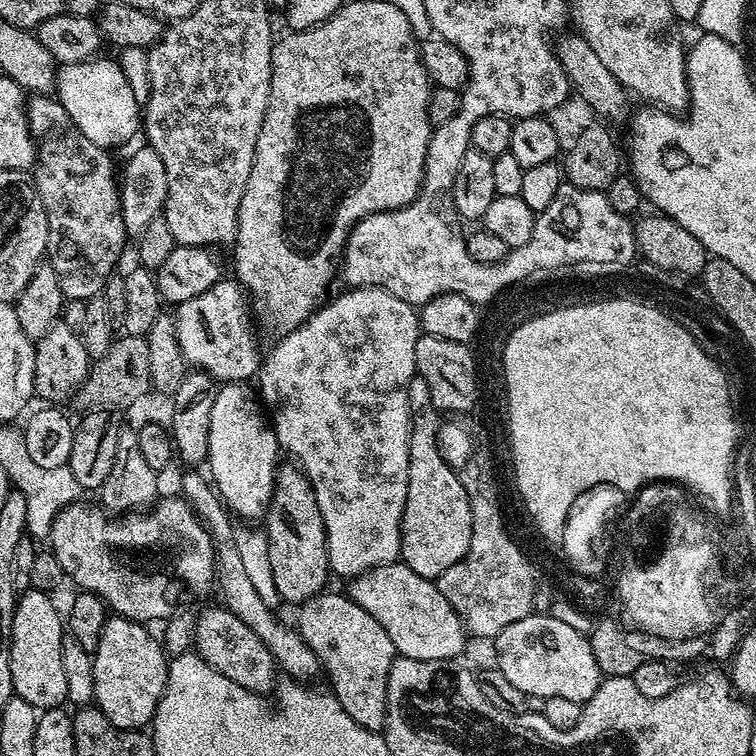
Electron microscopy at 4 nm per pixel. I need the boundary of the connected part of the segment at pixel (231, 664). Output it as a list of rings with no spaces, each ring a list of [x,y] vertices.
[[[215,607],[206,609],[204,613],[201,611],[196,617],[196,655],[204,659],[214,670],[218,670],[218,674],[230,678],[230,682],[238,682],[238,686],[257,694],[271,693],[277,683],[276,676],[278,677],[276,659],[270,654],[270,650],[266,650],[266,646],[260,643],[258,634],[254,634],[250,626],[246,626],[240,618],[230,614],[227,608]]]

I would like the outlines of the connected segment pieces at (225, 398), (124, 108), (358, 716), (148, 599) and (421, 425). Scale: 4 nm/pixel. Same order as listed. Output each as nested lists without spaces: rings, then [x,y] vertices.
[[[248,382],[220,384],[211,411],[206,469],[229,513],[259,521],[268,511],[276,485],[276,452],[276,433],[258,399],[257,389]]]
[[[93,58],[86,62],[61,64],[56,69],[54,95],[66,114],[99,148],[115,150],[142,128],[142,105],[134,100],[130,83],[115,59]]]
[[[331,590],[319,592],[299,605],[297,612],[300,613],[294,621],[295,627],[318,658],[323,675],[328,675],[332,683],[331,695],[358,726],[380,732],[388,718],[386,678],[398,655],[394,642],[390,642],[390,634],[386,634],[386,630],[382,630],[382,626],[378,626],[378,622],[347,594],[339,596]]]
[[[160,498],[139,514],[120,515],[109,514],[95,503],[68,504],[54,518],[46,538],[47,543],[52,543],[50,553],[60,563],[65,577],[77,584],[75,587],[79,591],[93,592],[104,600],[115,615],[137,622],[156,620],[160,616],[160,608],[173,607],[168,596],[180,596],[187,588],[196,596],[204,596],[214,588],[216,563],[212,561],[210,534],[197,520],[190,505],[182,498],[175,499]]]
[[[421,376],[412,377],[408,387],[408,405],[412,415],[410,434],[410,478],[406,490],[406,506],[400,527],[400,560],[414,574],[436,581],[446,574],[454,562],[461,560],[470,550],[471,508],[470,498],[462,488],[457,473],[438,450],[436,432],[440,429],[442,416],[430,402],[430,386]]]

